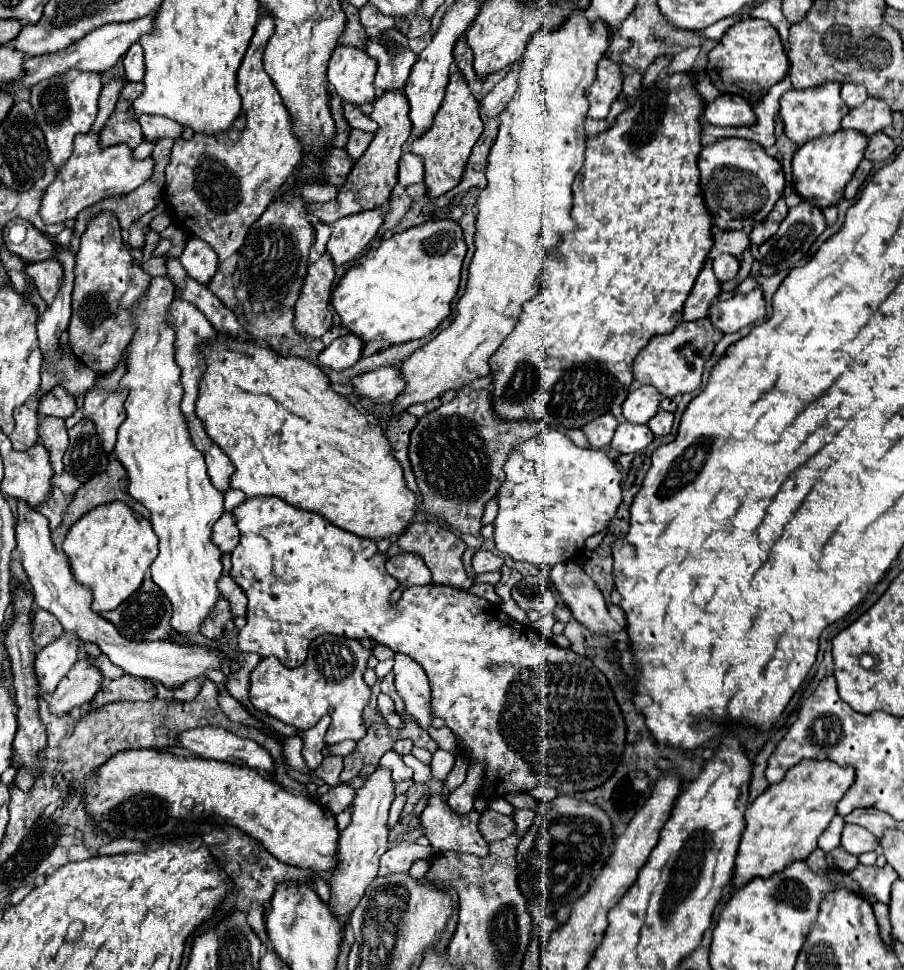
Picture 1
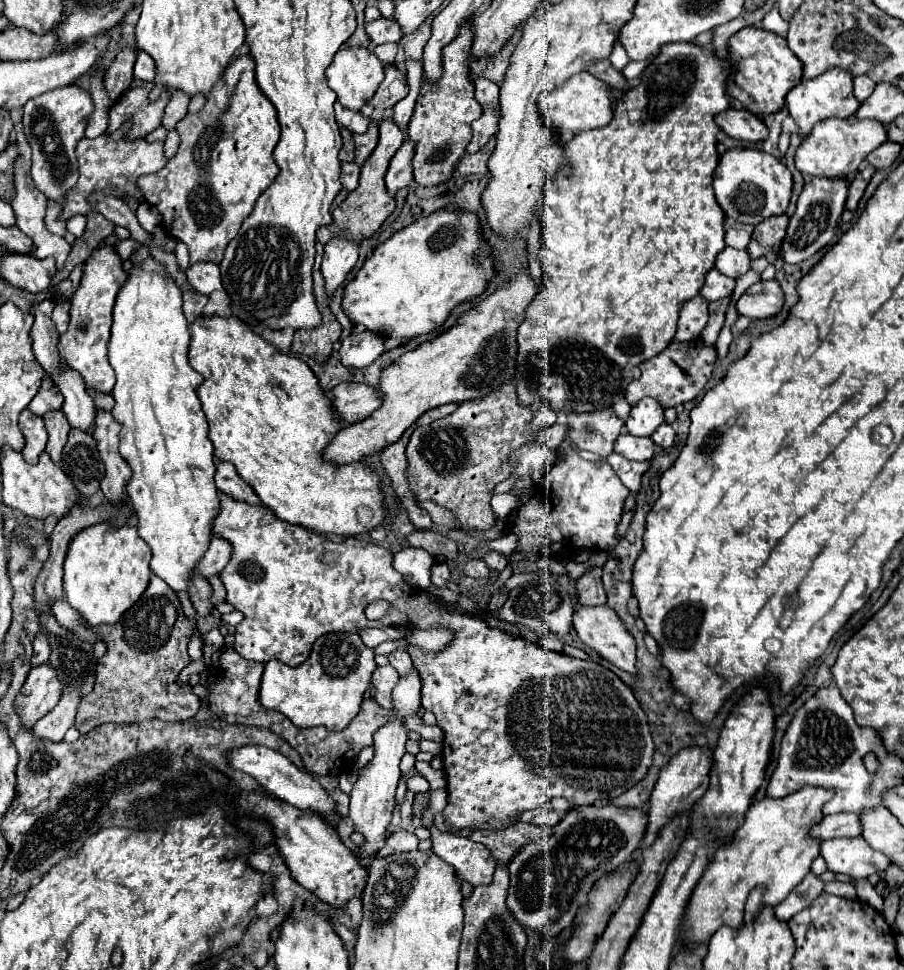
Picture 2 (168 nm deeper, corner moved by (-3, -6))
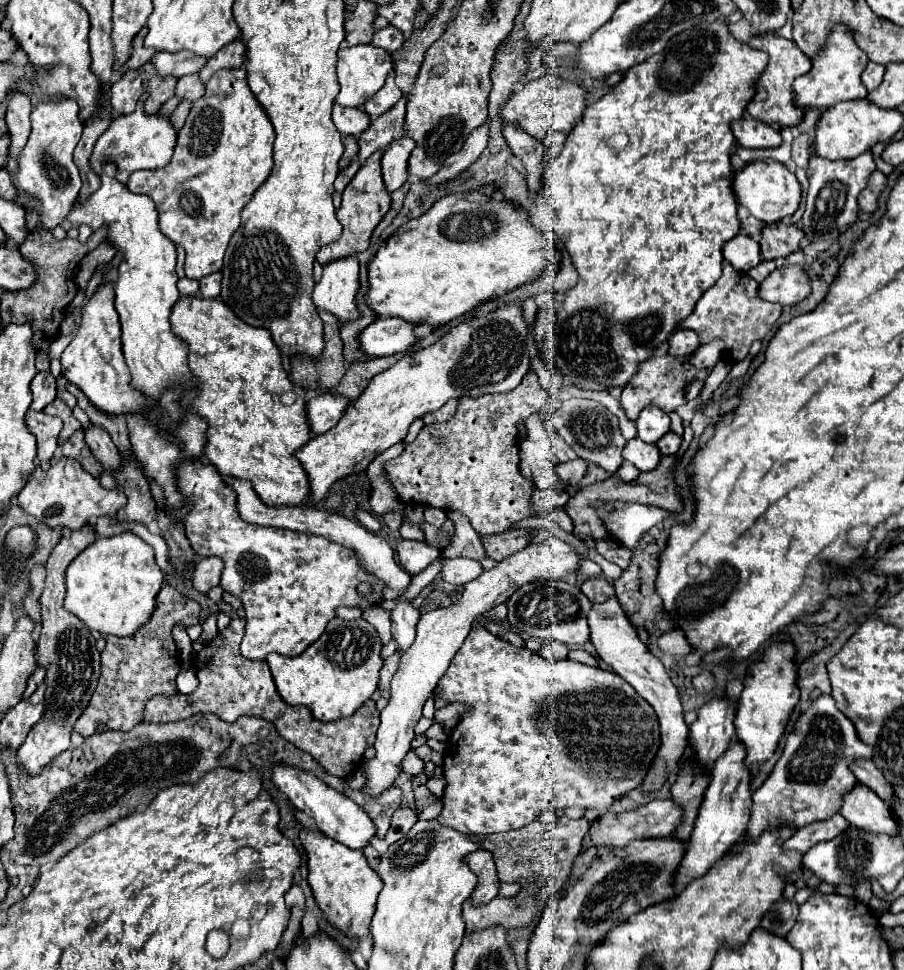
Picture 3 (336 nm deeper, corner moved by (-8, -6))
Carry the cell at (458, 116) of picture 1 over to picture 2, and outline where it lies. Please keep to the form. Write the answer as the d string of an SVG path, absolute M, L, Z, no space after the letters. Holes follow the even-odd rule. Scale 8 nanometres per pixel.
M463 24L459 36L443 50L443 76L437 84L421 84L421 94L415 104L415 112L407 126L407 138L415 142L415 182L421 186L445 184L457 168L461 156L471 140L471 124L483 112L481 104L473 96L473 84L469 80L471 64L471 24Z

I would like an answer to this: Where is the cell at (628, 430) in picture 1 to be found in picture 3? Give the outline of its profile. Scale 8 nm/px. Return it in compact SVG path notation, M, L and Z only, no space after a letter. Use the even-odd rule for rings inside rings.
M634 438L624 446L624 460L632 462L640 472L652 472L660 462L660 450L656 444L646 444L640 438Z

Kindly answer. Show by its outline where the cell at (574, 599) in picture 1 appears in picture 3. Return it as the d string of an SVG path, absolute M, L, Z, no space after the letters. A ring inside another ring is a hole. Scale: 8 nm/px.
M610 598L604 604L596 604L590 614L588 614L588 624L590 624L590 640L596 646L596 652L600 658L618 674L622 676L658 714L660 720L660 730L662 730L662 744L658 748L656 758L652 760L652 772L646 774L642 784L638 786L640 792L658 792L662 784L668 780L670 774L676 774L680 770L680 760L688 750L688 726L684 722L682 714L682 704L678 698L678 690L672 684L664 664L650 654L650 650L640 642L636 630L632 628L628 616L620 608L616 598Z

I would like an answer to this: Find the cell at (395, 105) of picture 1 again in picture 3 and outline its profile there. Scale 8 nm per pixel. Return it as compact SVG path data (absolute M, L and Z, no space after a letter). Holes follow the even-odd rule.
M382 152L372 154L364 162L364 166L356 172L356 176L350 180L348 188L344 188L342 206L336 210L336 218L342 224L344 230L342 230L342 236L340 236L338 242L320 248L320 252L318 252L318 262L320 264L330 264L332 260L340 260L344 256L354 256L354 254L364 252L368 248L368 244L370 244L372 230L384 218L384 214L390 210L390 194L386 192L386 188L382 184L380 158L382 158Z

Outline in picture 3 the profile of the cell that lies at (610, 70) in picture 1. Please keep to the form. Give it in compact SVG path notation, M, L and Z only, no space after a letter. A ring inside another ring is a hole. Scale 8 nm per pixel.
M544 76L522 86L522 90L512 92L512 96L500 108L500 120L506 124L520 124L530 136L544 140L548 130L570 133L574 124L582 118L586 108L586 90L574 82L564 82L554 76Z

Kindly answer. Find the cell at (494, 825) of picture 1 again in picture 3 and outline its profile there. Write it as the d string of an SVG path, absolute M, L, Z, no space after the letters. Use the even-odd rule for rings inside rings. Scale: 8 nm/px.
M568 816L558 818L554 824L544 824L540 820L534 820L518 830L480 836L480 846L492 852L500 882L522 882L526 878L536 878L536 876L546 880L564 878L566 882L570 878L574 858L582 850L582 838L588 834L590 826L592 822L586 818L572 820Z

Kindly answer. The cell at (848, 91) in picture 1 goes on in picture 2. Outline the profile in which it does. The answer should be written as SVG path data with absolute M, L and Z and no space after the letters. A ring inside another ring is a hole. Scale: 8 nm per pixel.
M857 76L857 78L855 78L853 94L855 94L855 98L857 98L859 102L861 102L861 100L867 100L873 90L875 90L875 82L873 82L869 76Z

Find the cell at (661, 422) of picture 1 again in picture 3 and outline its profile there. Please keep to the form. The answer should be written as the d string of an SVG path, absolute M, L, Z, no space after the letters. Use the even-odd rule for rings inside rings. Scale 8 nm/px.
M674 432L664 434L664 436L656 442L656 446L658 446L660 452L662 452L662 456L672 456L672 454L676 454L678 448L680 448L680 444L682 444L682 438L680 438L678 434L674 434Z

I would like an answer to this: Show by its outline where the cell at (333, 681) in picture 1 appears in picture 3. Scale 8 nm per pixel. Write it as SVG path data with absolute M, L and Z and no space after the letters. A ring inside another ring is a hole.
M340 620L328 622L324 634L304 650L304 654L286 658L268 654L266 662L272 670L278 694L284 702L298 706L304 704L312 710L314 718L334 722L354 714L378 688L378 672L382 668L382 640L372 624L366 620Z

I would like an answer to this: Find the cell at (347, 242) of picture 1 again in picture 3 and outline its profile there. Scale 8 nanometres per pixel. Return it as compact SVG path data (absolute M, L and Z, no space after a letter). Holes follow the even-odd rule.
M348 256L324 266L322 280L312 292L312 302L316 308L334 314L342 324L352 322L356 316L360 316L356 306L358 290L358 260L354 256Z

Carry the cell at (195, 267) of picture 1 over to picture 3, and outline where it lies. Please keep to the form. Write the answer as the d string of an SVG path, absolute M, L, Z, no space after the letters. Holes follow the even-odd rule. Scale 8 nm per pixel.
M220 272L204 276L200 280L200 294L204 298L218 298L218 294L220 294L220 282L222 282L222 274Z

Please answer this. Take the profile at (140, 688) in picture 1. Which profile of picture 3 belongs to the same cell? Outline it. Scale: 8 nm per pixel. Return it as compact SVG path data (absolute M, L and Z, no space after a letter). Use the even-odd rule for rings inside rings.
M168 584L162 586L156 600L158 604L152 618L136 634L128 638L106 636L106 648L102 650L102 676L88 708L82 712L74 726L74 732L82 734L84 738L104 730L132 730L144 720L142 712L148 698L156 694L172 696L178 692L176 676L180 666L176 660L176 642L172 638L172 626L176 622L182 622L184 626L198 624L200 606L196 600L182 596Z

